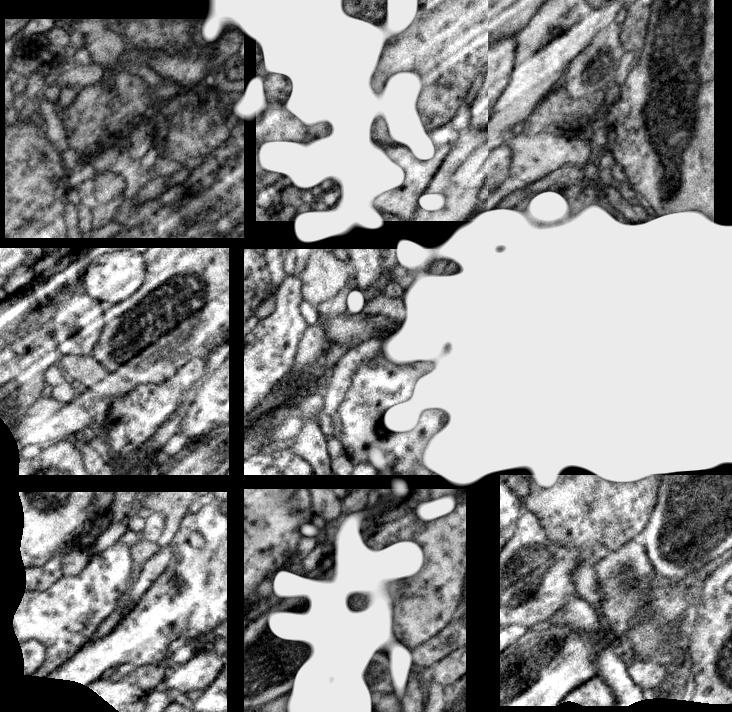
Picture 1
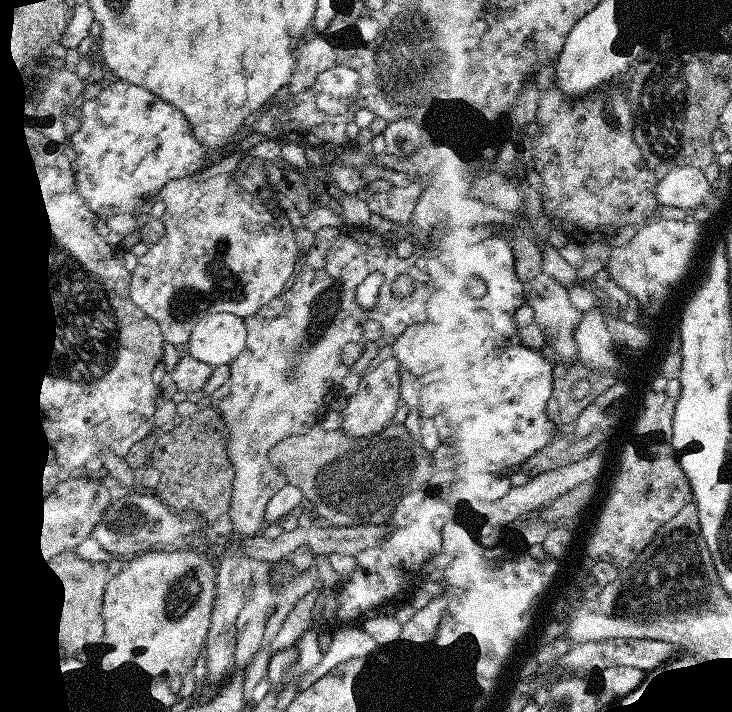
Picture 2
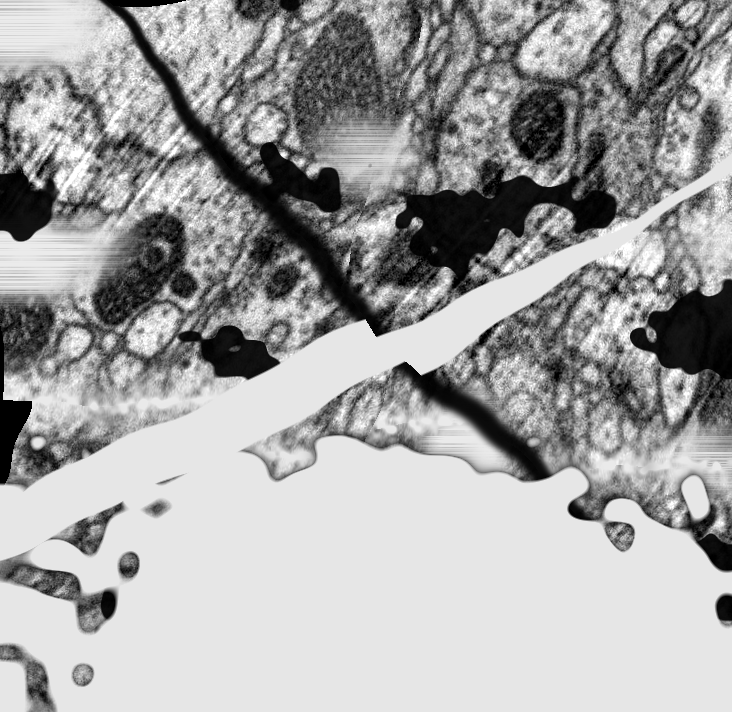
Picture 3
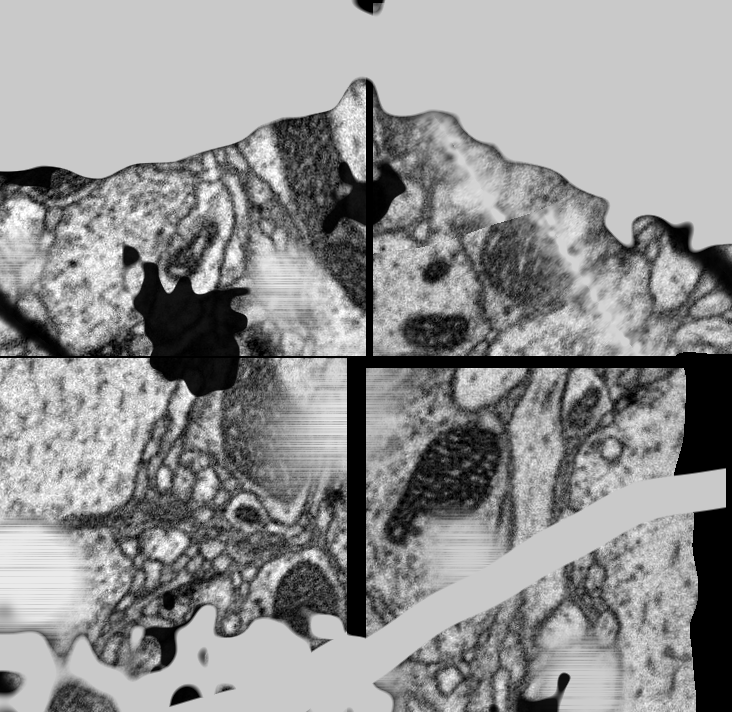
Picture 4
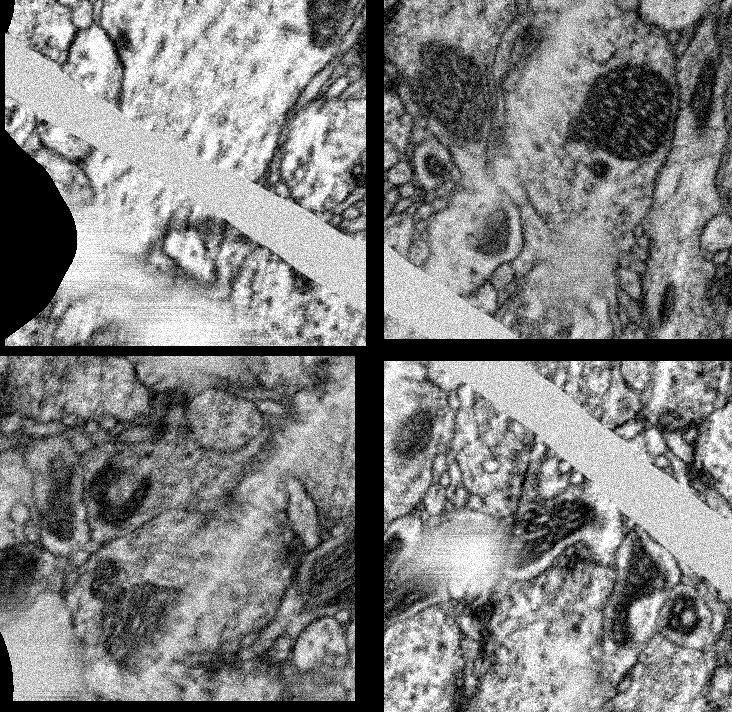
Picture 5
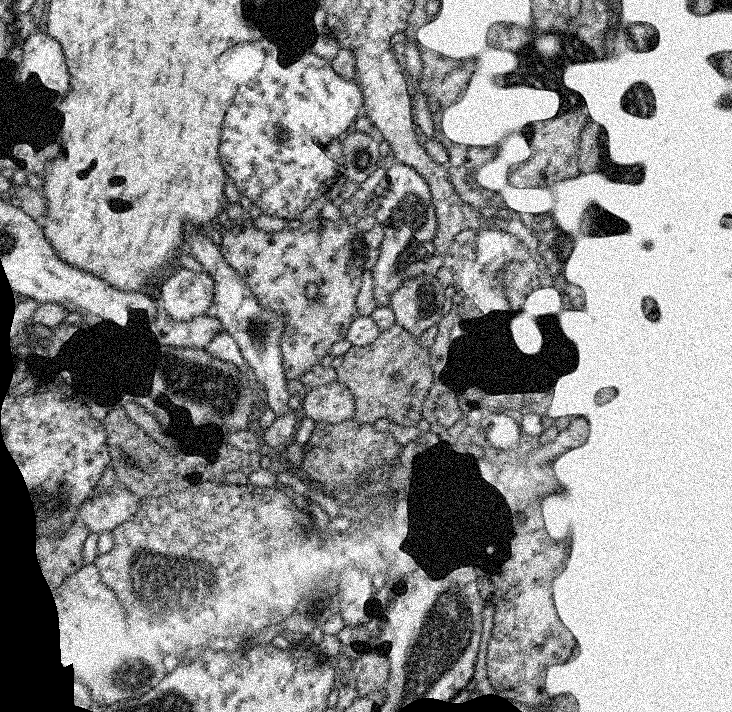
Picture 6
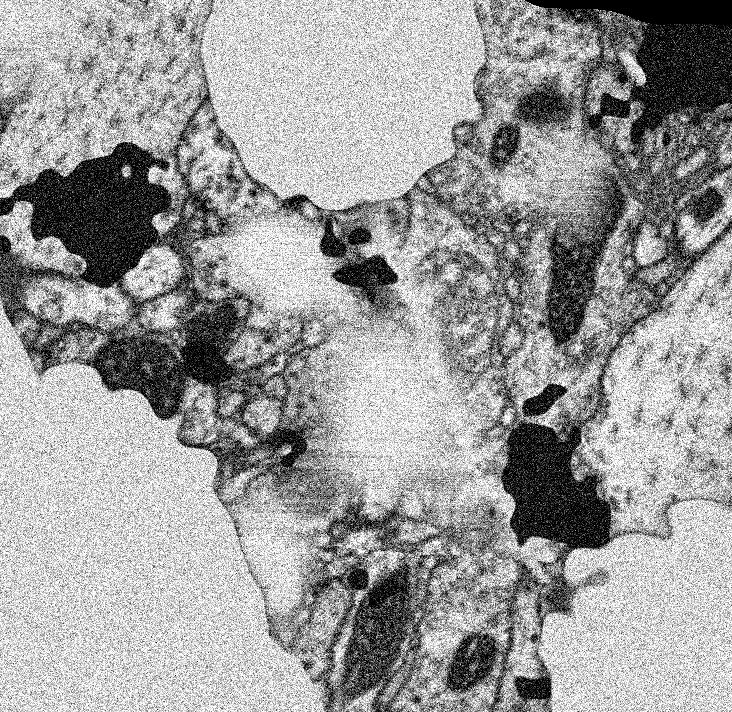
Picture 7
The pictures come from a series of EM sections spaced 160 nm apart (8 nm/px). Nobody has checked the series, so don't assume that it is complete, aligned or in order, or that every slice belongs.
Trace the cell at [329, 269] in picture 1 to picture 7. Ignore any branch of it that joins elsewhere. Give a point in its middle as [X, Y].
[262, 415]

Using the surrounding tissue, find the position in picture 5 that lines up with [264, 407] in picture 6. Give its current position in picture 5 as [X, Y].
[256, 436]

